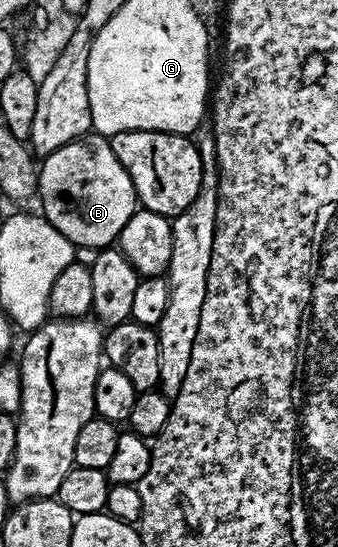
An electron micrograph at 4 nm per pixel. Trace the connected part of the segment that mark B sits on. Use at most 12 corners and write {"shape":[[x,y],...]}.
{"shape":[[95,132],[38,166],[43,217],[73,247],[108,248],[138,209]]}

